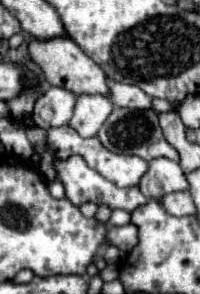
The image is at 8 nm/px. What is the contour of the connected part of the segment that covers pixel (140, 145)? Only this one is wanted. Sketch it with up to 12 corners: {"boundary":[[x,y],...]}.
{"boundary":[[114,108],[98,140],[144,160],[178,152],[154,110]]}

